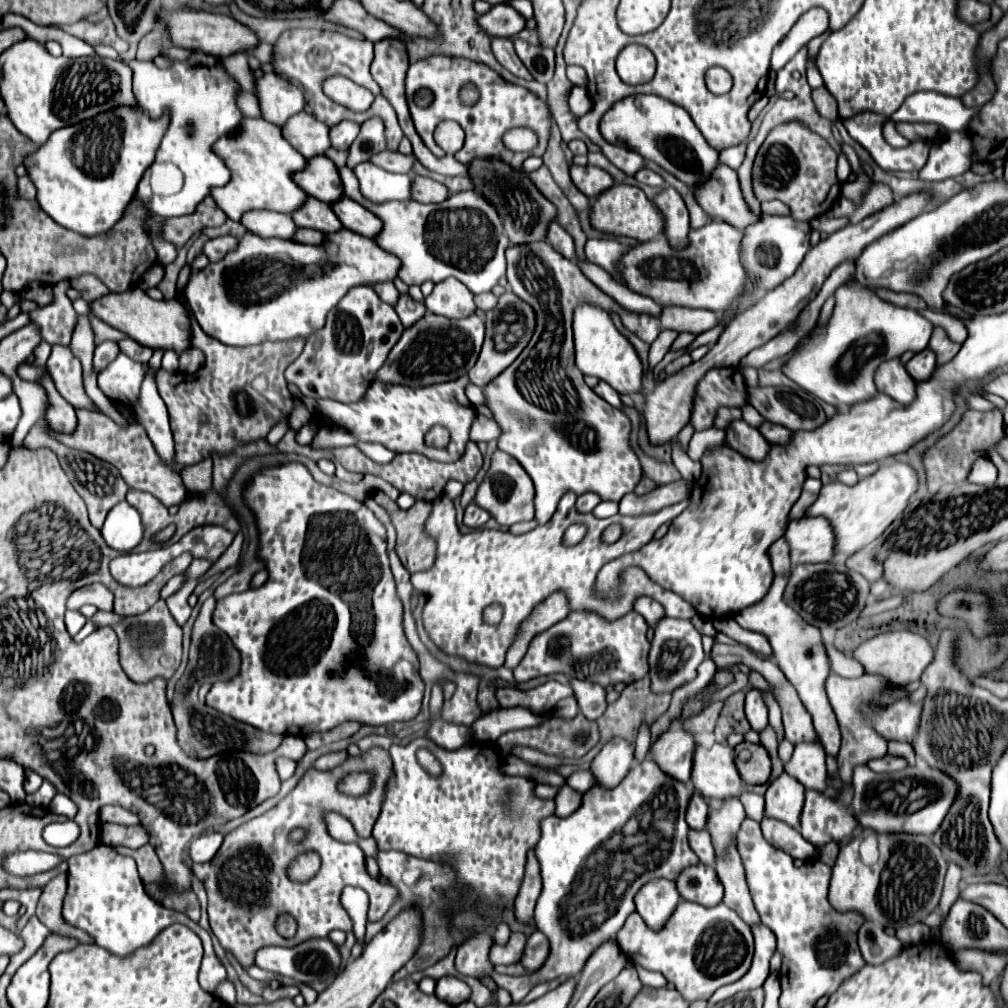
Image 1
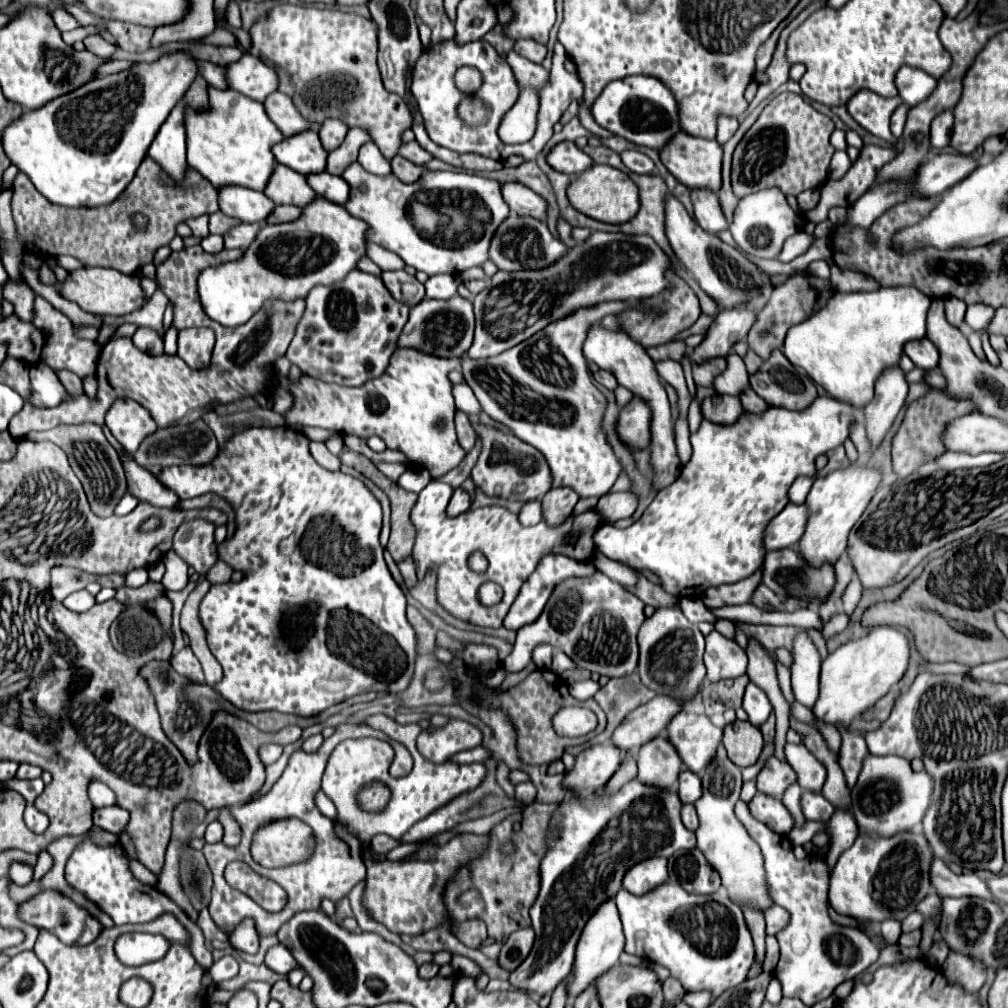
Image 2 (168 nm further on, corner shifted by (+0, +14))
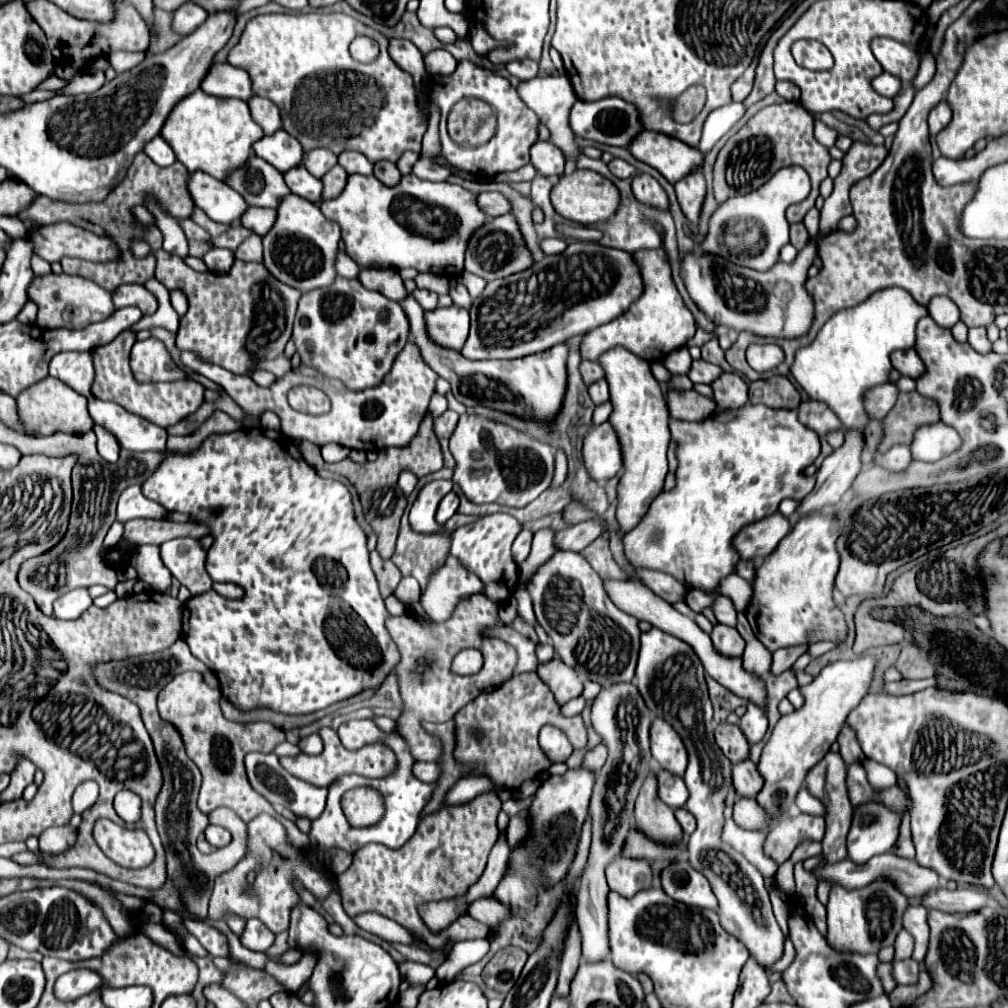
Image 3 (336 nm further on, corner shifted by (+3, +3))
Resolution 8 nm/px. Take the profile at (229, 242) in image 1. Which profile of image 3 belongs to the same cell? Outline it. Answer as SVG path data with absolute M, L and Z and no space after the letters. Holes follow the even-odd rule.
M251 235L249 239L245 239L239 249L235 251L235 257L241 261L263 261L263 247L261 247L261 237L259 235Z

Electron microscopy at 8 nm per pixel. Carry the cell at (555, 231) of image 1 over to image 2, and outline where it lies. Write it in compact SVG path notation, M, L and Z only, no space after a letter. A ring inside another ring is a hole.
M520 182L502 184L502 194L504 194L504 200L508 200L510 210L514 210L522 216L532 216L536 220L546 222L548 204L544 202L544 198L540 194L532 192L530 188L526 188Z

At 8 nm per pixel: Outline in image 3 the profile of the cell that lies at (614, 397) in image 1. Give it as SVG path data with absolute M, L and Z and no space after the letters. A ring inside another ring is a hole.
M601 379L601 381L595 381L593 385L589 385L589 397L595 405L601 405L605 401L609 401L609 387L607 387L607 381Z

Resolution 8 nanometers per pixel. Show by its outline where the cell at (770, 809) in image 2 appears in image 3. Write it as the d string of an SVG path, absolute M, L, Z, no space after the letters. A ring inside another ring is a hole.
M739 797L733 805L733 821L743 827L743 829L751 829L751 831L767 831L773 821L765 815L765 811L761 811L761 807L757 805L755 799L749 797Z

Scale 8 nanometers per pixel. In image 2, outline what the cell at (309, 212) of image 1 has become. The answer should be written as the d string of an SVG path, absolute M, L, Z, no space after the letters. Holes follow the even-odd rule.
M276 164L276 174L272 176L272 182L268 182L268 190L264 194L276 204L294 204L300 208L312 204L318 198L304 174L296 174L294 170L288 170L288 166L280 164Z

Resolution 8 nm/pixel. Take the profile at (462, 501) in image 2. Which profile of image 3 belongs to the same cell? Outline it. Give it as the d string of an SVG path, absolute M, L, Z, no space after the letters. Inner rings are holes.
M453 491L447 493L447 495L441 499L441 505L437 507L437 515L435 515L437 523L443 525L449 517L453 517L453 515L457 513L457 507L459 507L459 497L457 497Z

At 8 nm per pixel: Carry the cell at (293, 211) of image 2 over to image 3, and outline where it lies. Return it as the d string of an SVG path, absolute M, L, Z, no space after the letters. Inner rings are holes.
M247 207L247 211L241 215L239 223L245 229L251 229L257 235L265 235L275 219L275 209L265 209L265 207Z

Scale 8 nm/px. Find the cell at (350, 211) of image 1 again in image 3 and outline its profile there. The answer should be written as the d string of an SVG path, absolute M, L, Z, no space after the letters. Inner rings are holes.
M297 165L297 167L289 169L283 177L285 177L287 187L295 195L299 195L299 197L303 197L307 201L313 201L313 203L321 201L321 187L323 187L323 183L319 179L315 179L303 165Z

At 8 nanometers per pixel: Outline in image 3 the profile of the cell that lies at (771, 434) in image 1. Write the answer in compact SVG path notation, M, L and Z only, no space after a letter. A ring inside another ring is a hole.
M721 373L713 383L713 401L719 409L739 409L747 399L747 383L737 373Z

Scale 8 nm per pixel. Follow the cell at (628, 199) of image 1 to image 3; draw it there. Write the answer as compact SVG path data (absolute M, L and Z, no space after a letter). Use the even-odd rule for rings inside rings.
M575 169L573 173L561 175L559 183L553 185L551 203L553 203L553 209L561 217L581 223L581 225L589 225L589 223L605 221L611 215L615 215L615 211L619 207L619 191L607 177L603 177L599 173L587 171L587 169Z

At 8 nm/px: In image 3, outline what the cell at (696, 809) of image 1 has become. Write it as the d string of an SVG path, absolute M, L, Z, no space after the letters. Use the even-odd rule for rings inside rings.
M657 769L657 795L663 803L673 809L685 807L685 799L689 799L689 791L679 775L673 775L665 769Z

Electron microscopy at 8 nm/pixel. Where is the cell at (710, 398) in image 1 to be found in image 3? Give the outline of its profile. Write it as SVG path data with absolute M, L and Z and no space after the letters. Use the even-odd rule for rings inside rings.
M703 359L693 361L693 363L691 363L691 369L689 369L689 373L687 373L687 377L689 377L693 383L711 383L711 381L715 381L719 375L721 375L721 369L719 369L717 365L713 365L713 363L703 361Z

